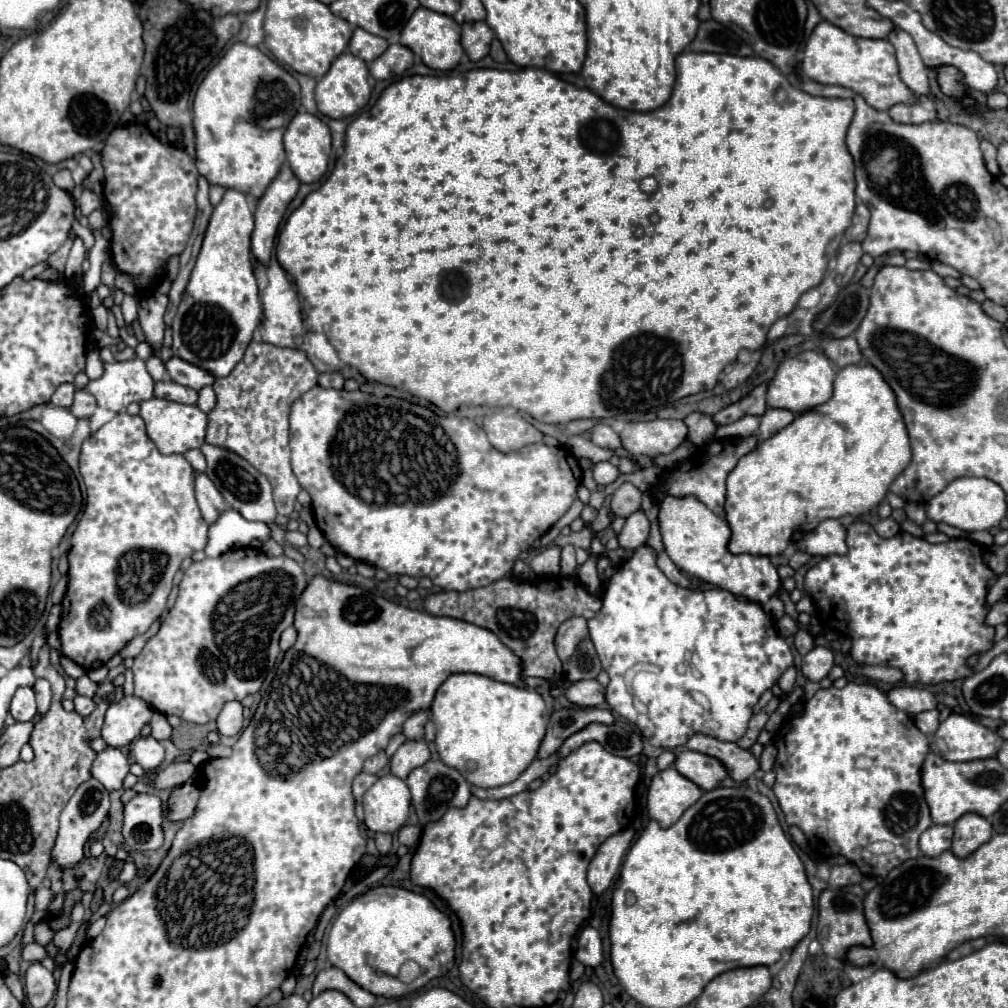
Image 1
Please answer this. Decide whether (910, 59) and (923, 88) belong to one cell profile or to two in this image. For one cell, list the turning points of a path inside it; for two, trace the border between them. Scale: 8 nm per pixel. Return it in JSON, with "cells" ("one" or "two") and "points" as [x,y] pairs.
{"cells":"one","points":[[909,75]]}

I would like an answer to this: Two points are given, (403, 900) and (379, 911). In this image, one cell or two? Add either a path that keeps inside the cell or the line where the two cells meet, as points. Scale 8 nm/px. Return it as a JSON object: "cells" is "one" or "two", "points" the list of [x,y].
{"cells":"one","points":[[391,906]]}

